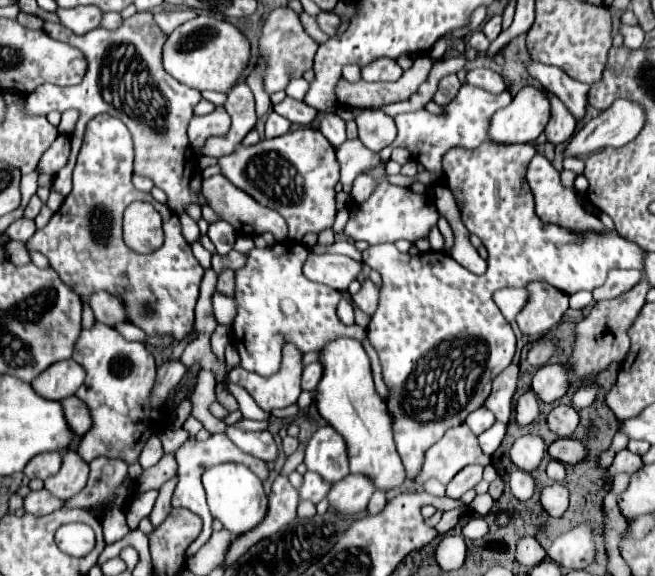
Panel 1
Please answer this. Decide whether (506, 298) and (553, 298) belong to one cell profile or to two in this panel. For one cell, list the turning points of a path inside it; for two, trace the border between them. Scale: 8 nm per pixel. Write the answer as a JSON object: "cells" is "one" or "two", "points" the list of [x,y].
{"cells":"two","points":[[516,320],[516,316],[518,316],[519,311],[521,311],[521,309],[524,309],[524,306],[527,304],[528,293],[525,288]]}

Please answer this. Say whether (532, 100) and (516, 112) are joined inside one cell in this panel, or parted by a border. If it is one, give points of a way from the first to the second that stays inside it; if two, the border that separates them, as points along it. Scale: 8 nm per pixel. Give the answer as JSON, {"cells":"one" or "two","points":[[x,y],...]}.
{"cells":"one","points":[[524,104]]}

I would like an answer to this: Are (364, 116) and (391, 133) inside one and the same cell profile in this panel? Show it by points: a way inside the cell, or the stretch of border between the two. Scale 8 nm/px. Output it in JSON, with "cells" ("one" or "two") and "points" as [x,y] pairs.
{"cells":"one","points":[[378,120]]}

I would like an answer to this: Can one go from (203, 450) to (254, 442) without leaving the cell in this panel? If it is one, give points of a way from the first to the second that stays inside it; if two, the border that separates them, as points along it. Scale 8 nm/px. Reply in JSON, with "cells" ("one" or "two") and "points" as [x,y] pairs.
{"cells":"two","points":[[225,432],[227,437],[239,449],[242,449],[245,453],[250,453],[254,458],[258,457],[260,460],[268,463]]}

